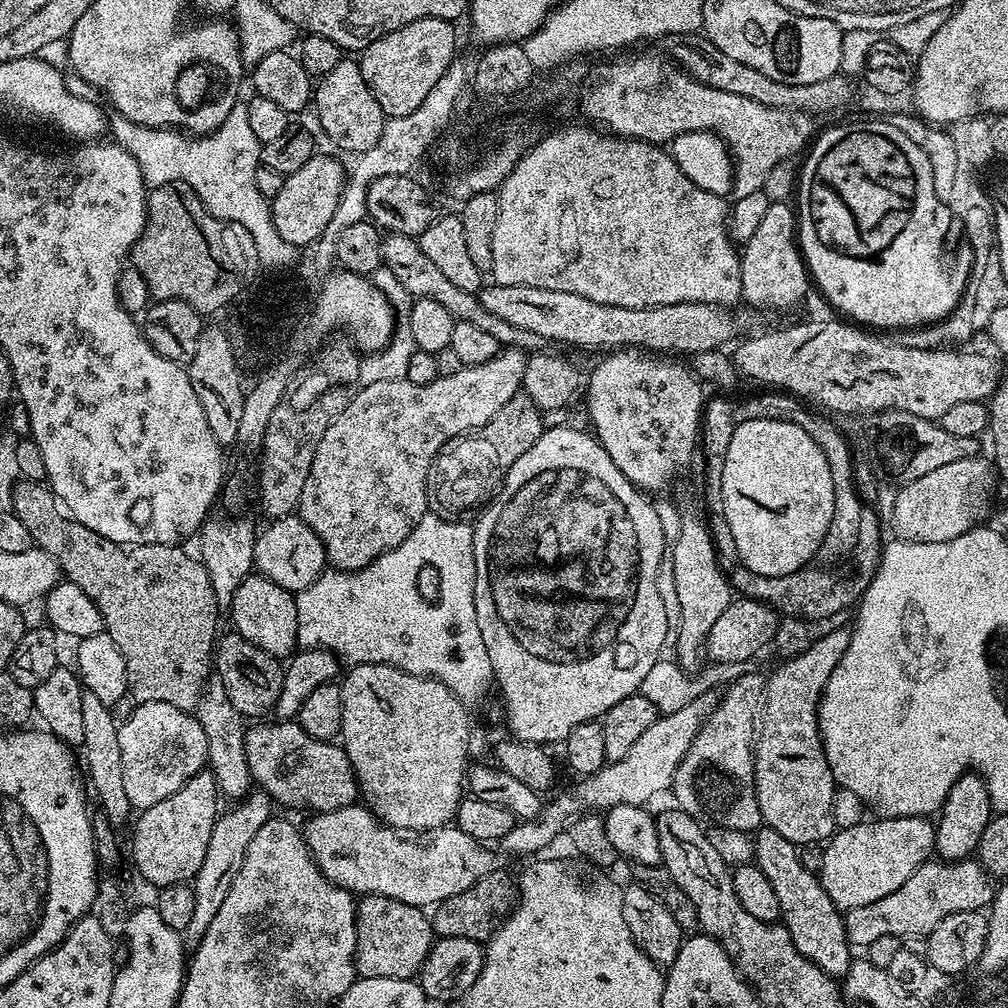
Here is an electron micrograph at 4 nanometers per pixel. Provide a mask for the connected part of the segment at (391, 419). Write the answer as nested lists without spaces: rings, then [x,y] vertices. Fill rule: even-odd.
[[[505,347],[497,356],[490,358],[490,362],[482,362],[478,366],[465,366],[458,370],[458,374],[437,376],[434,382],[430,382],[426,386],[414,386],[414,382],[404,379],[361,387],[346,406],[346,410],[342,410],[342,414],[338,414],[338,418],[334,418],[334,422],[330,422],[326,434],[322,434],[322,442],[318,442],[318,450],[314,450],[314,462],[310,462],[310,474],[306,474],[306,486],[302,486],[302,498],[298,509],[299,517],[321,540],[327,556],[327,563],[333,569],[341,572],[356,572],[359,568],[370,566],[370,562],[374,562],[382,554],[402,546],[402,542],[406,542],[406,538],[412,533],[414,526],[418,526],[422,517],[429,515],[426,478],[436,455],[440,453],[444,445],[452,440],[465,434],[471,434],[477,428],[486,427],[494,418],[494,414],[498,414],[498,410],[502,410],[502,406],[506,406],[506,402],[510,402],[510,398],[518,395],[524,387],[527,361],[528,356],[519,349]]]

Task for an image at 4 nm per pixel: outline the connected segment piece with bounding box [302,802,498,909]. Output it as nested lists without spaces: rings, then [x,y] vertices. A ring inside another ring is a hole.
[[[357,802],[333,812],[315,813],[311,817],[313,820],[302,828],[313,862],[320,867],[325,878],[340,888],[347,888],[353,894],[394,898],[415,908],[427,909],[442,903],[446,898],[454,898],[454,894],[462,894],[462,890],[470,890],[483,876],[497,871],[496,856],[488,849],[491,847],[475,840],[458,827],[440,828],[421,840],[411,840],[410,837],[399,836],[394,829],[380,824],[379,818],[374,813],[367,812],[362,804]]]

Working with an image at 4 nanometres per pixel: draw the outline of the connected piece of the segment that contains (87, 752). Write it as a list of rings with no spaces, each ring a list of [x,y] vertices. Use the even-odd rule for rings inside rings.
[[[84,691],[82,694],[82,764],[86,776],[92,779],[92,788],[96,791],[99,811],[108,823],[119,826],[134,809],[122,783],[122,749],[118,743],[118,720],[112,717],[113,709],[99,701],[94,694]],[[88,767],[88,772],[87,768]]]

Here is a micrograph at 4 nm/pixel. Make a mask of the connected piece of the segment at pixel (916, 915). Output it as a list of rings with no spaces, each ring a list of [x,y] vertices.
[[[929,858],[902,882],[894,894],[870,902],[870,906],[854,906],[843,913],[844,929],[849,945],[865,950],[879,937],[896,935],[901,938],[926,938],[946,918],[946,914],[978,912],[987,909],[994,895],[994,880],[980,865],[979,859],[941,860]]]

